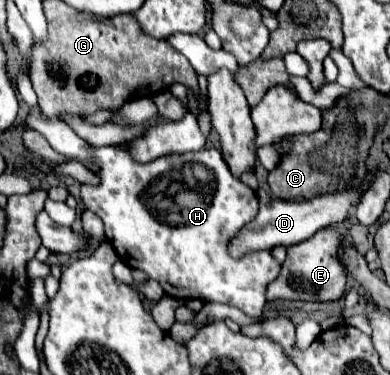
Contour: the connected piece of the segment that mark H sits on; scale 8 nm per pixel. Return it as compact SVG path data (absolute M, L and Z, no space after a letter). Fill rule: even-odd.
M39 107L31 109L27 123L31 129L47 137L49 145L53 149L59 149L61 155L75 157L85 165L97 167L93 173L99 177L99 185L81 185L81 201L87 203L87 209L101 217L101 221L105 223L105 237L115 247L117 255L125 265L145 271L151 279L161 283L167 295L181 299L197 297L201 301L219 301L255 317L263 313L263 305L267 301L267 285L279 275L281 265L271 257L269 251L257 251L253 255L245 255L243 259L229 257L229 239L257 215L259 205L255 191L245 183L233 179L227 163L215 147L201 149L197 153L163 155L153 163L141 165L135 163L129 155L125 155L123 147L89 145L89 141L81 139L67 123L61 123L59 119L47 119ZM203 169L211 173L211 183L187 183L187 177L199 175Z

